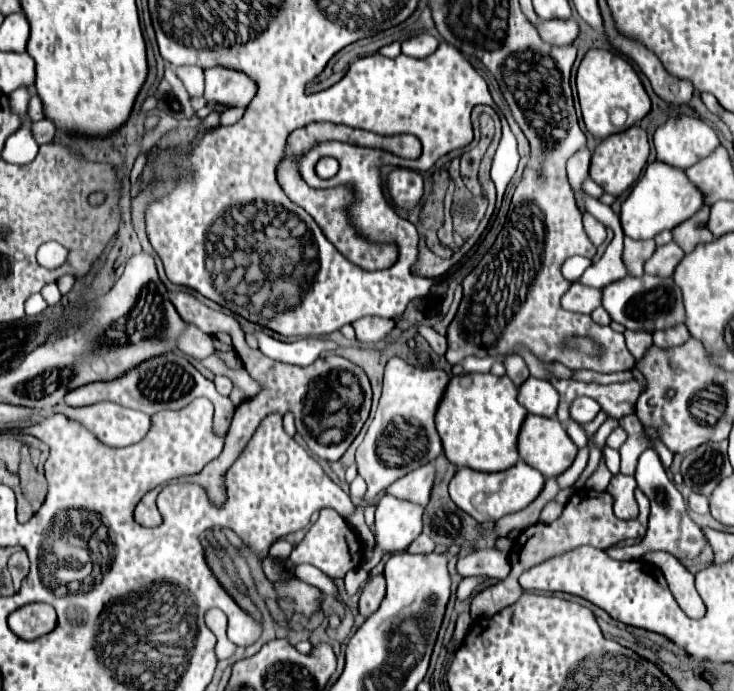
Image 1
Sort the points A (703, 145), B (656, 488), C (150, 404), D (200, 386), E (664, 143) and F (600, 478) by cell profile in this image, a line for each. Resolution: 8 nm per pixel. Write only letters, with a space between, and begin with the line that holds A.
A E
B
C D
F

